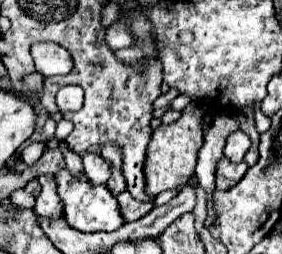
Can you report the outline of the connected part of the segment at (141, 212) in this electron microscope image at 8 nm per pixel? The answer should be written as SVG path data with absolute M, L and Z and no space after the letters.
M127 190L117 196L117 202L121 206L121 212L125 214L125 222L133 222L133 220L149 214L151 208L153 208L153 202L151 200L149 202L139 202Z

